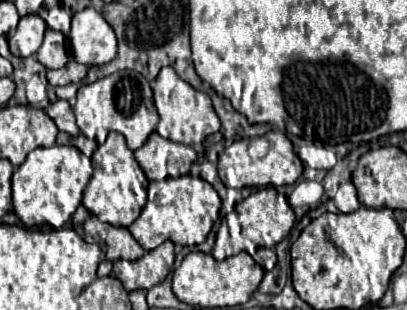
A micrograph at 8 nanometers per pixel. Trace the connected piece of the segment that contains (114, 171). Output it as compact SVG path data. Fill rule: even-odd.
M111 131L107 141L93 153L93 177L83 193L83 205L91 211L99 221L115 225L115 227L129 227L141 213L147 201L147 177L141 171L139 163L133 157L133 151L127 147L125 137L121 133Z

